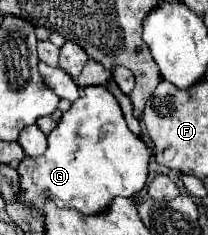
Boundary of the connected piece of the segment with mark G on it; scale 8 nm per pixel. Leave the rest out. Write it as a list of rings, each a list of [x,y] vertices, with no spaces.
[[[86,86],[82,96],[72,104],[68,112],[64,112],[58,126],[48,134],[48,150],[38,158],[24,158],[20,162],[20,202],[38,214],[44,206],[44,200],[52,200],[58,208],[74,208],[86,216],[104,214],[116,196],[132,198],[144,188],[150,156],[152,150],[128,130],[118,100],[112,98],[112,94],[102,86]]]

